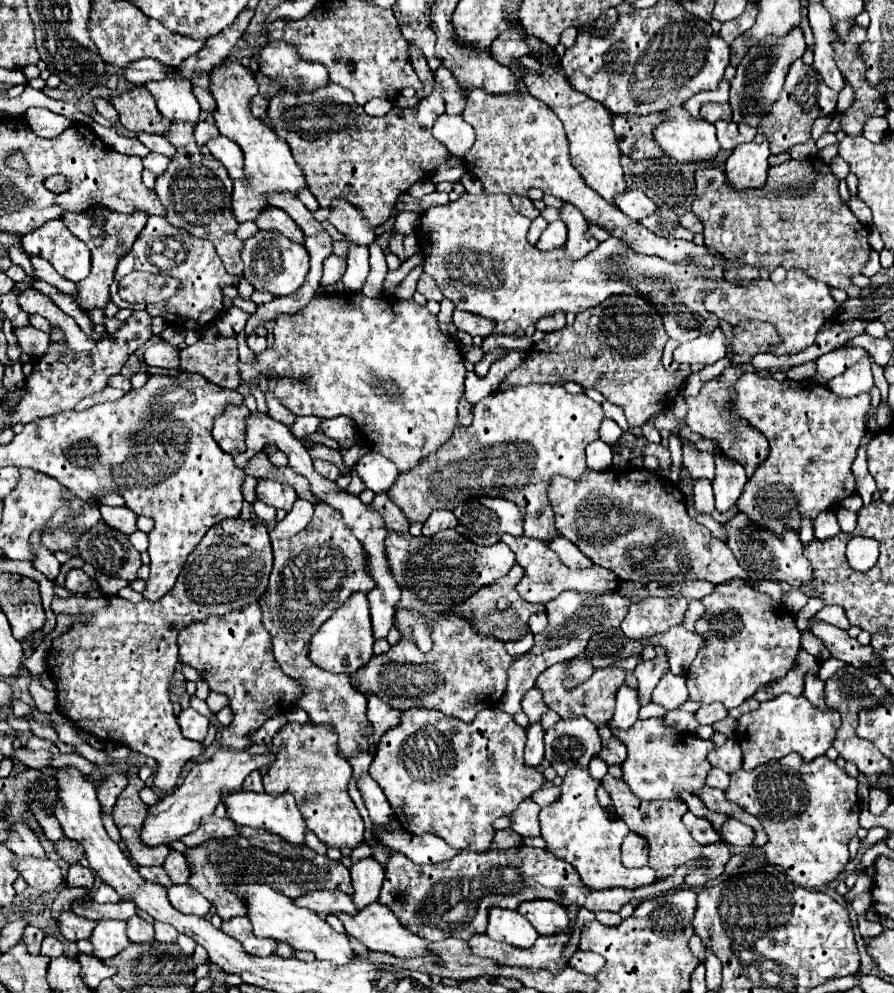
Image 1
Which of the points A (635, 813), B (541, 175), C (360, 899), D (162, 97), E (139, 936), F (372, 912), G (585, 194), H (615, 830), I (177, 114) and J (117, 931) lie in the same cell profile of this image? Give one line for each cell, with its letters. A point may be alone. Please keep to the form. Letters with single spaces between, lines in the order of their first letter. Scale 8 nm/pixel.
A
B G
C
D I
E
F
H
J

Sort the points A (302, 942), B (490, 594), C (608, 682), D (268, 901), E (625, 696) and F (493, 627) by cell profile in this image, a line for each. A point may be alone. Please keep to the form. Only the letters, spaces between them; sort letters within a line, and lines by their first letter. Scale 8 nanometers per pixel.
A D
B F
C
E

